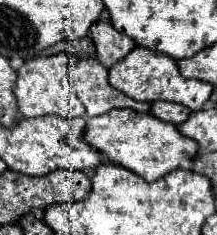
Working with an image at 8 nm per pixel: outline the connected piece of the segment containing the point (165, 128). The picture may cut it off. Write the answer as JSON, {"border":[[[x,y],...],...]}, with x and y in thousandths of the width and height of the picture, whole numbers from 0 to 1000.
{"border":[[[521,464],[456,498],[392,506],[382,600],[475,651],[484,677],[539,694],[668,770],[742,762],[760,736],[806,728],[843,677],[889,677],[908,660],[908,609],[834,583],[797,523],[742,515],[696,481],[641,481],[613,464]]]}

